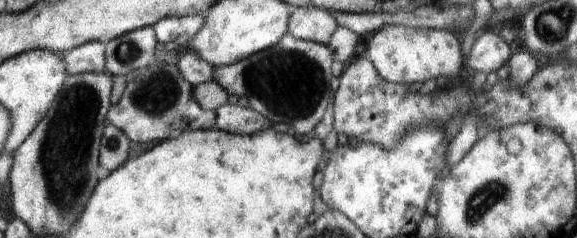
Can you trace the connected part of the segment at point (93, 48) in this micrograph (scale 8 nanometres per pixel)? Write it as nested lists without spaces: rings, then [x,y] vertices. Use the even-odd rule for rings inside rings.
[[[91,42],[75,48],[65,54],[69,64],[69,73],[108,73],[109,56],[107,55],[107,43]]]

